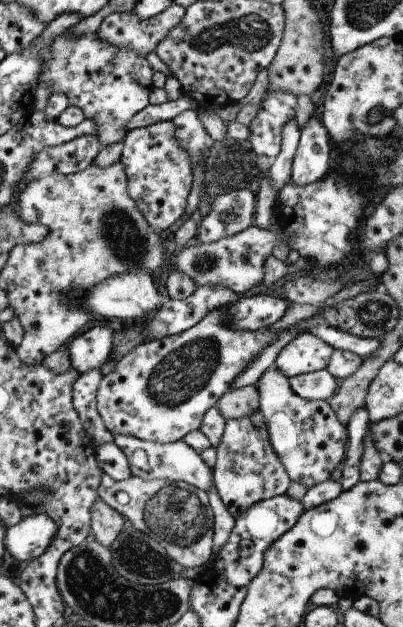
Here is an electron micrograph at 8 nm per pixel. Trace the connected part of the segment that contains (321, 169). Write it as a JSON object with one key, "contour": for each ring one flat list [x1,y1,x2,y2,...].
{"contour":[[313,112,300,128,290,168,290,180,301,186,315,182,326,174,329,169,329,154,334,149,329,142,328,132]]}

